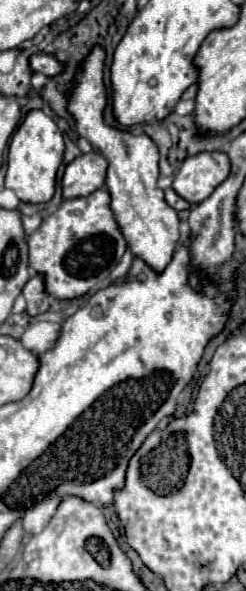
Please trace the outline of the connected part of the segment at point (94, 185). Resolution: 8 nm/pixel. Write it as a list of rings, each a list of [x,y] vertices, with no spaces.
[[[91,151],[87,155],[77,157],[71,165],[65,167],[65,175],[61,181],[63,187],[63,197],[73,199],[73,197],[85,197],[105,185],[105,175],[107,175],[107,159]]]

